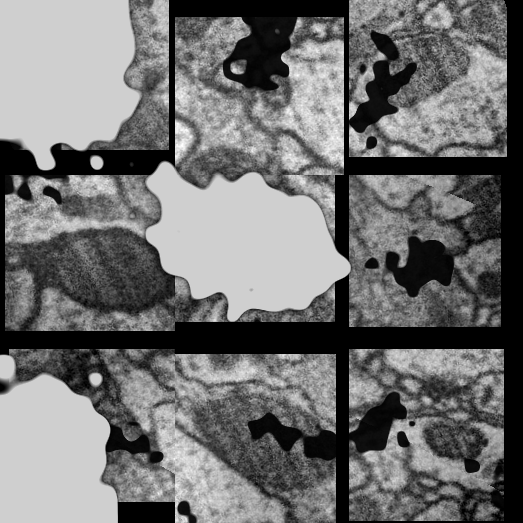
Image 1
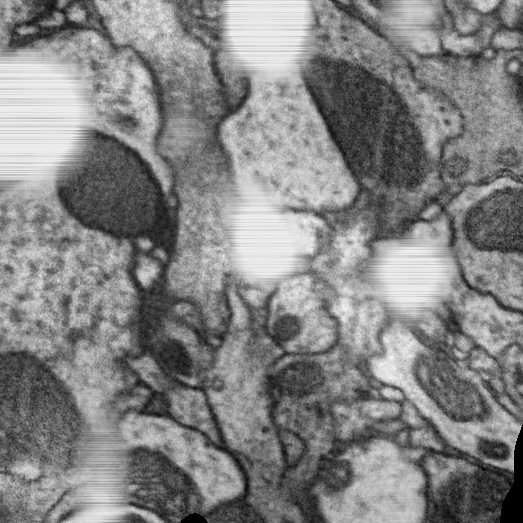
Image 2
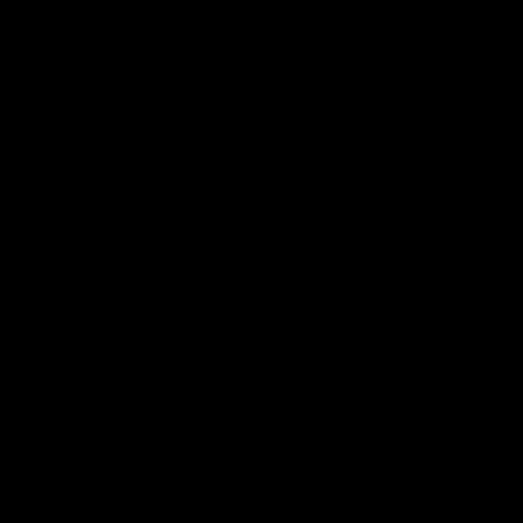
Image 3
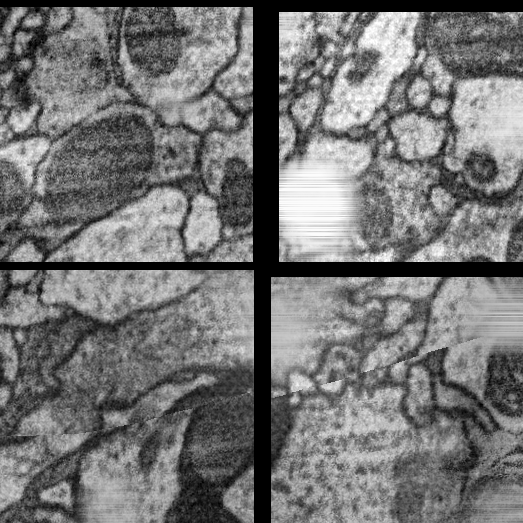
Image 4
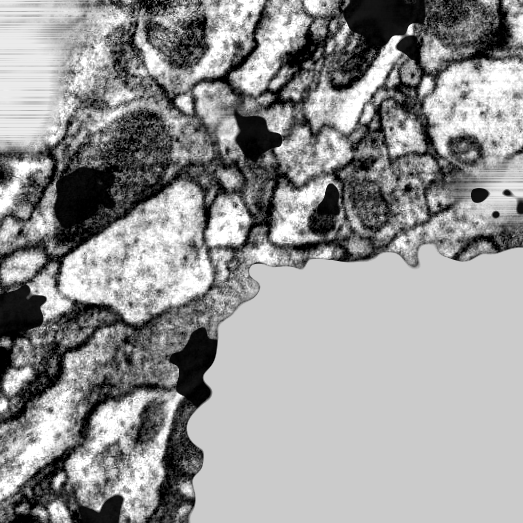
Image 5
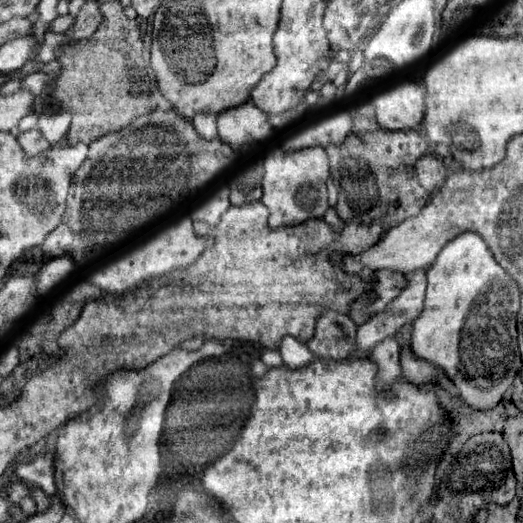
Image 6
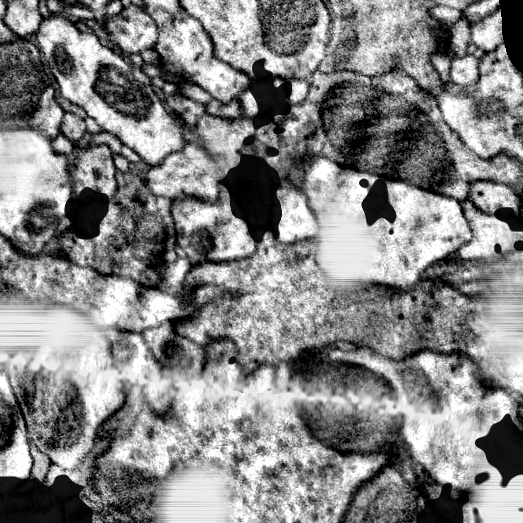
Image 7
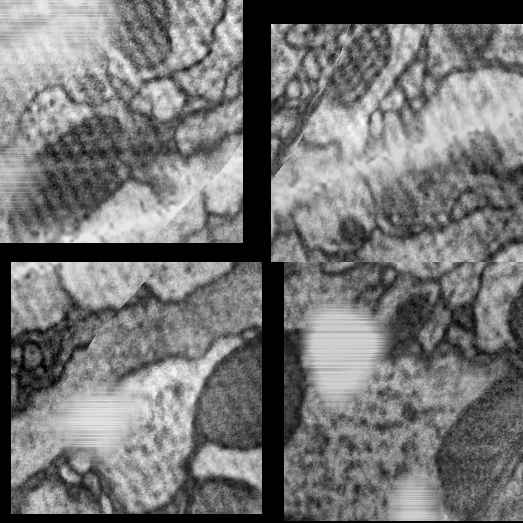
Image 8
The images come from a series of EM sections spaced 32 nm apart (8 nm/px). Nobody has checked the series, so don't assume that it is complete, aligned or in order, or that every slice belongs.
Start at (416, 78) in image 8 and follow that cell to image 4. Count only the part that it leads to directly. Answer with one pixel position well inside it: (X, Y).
(420, 93)

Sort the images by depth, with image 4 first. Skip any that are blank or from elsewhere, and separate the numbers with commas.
4, 6, 1, 7, 5, 2, 8

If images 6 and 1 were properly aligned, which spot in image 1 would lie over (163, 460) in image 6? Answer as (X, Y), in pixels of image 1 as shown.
(50, 247)

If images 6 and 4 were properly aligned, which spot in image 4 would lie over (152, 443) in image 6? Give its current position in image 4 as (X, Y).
(171, 466)

